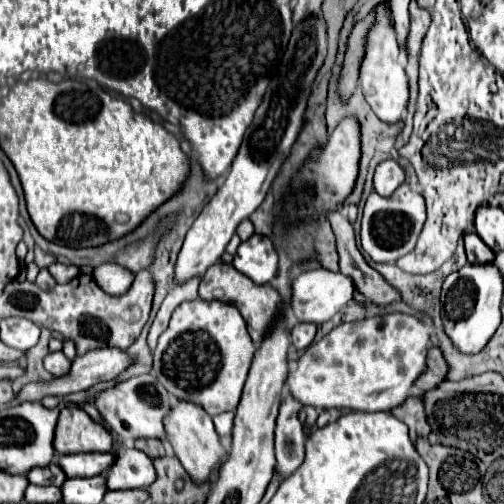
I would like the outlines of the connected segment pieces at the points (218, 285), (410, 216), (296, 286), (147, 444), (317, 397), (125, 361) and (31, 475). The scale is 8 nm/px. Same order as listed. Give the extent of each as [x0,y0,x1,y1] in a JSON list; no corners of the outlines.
[[200,262,282,346],[360,182,426,262],[292,268,354,324],[134,440,166,458],[288,312,432,412],[12,348,134,404],[26,462,66,486]]

